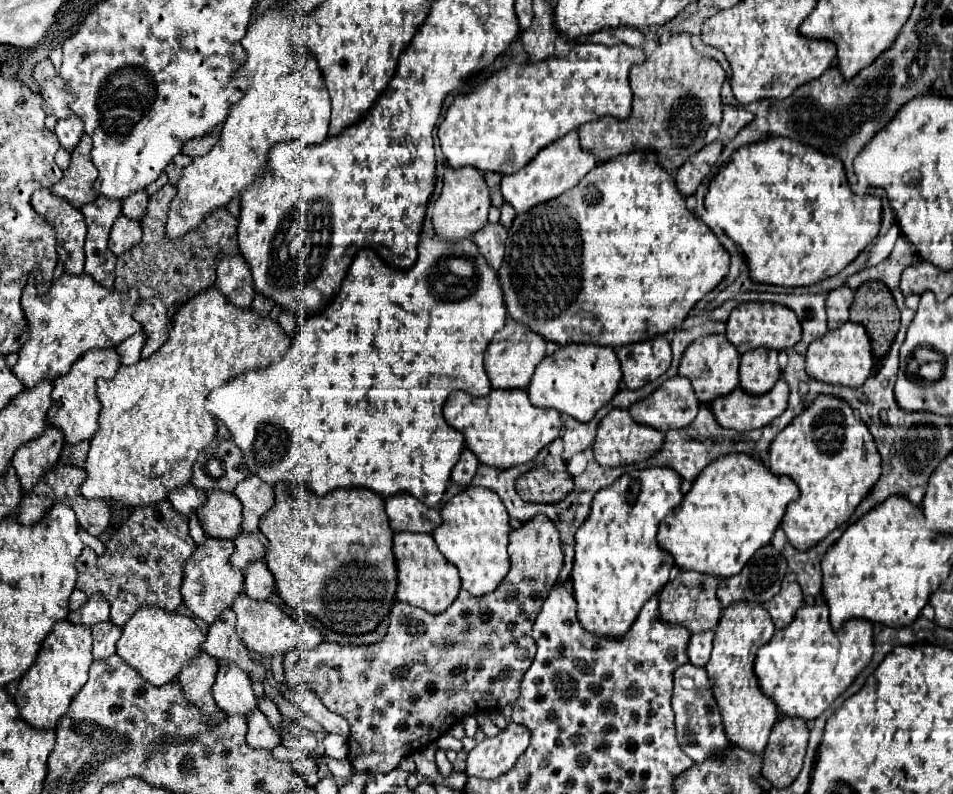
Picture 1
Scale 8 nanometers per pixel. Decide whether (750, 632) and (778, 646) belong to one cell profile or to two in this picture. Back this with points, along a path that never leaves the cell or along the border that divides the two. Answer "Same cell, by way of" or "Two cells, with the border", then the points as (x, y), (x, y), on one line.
Two cells, with the border (775, 629), (772, 639), (758, 650), (754, 664), (754, 672), (758, 679), (759, 687), (762, 687), (764, 694), (774, 701)

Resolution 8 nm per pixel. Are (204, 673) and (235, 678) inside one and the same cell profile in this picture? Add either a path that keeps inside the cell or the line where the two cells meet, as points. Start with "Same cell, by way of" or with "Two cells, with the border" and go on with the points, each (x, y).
Two cells, with the border (219, 662), (212, 696), (218, 708), (226, 714)

